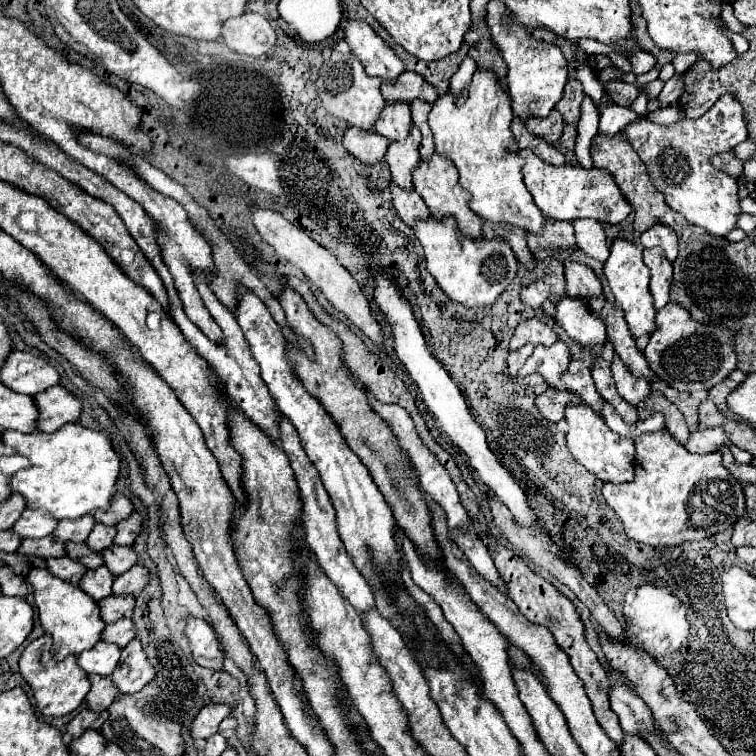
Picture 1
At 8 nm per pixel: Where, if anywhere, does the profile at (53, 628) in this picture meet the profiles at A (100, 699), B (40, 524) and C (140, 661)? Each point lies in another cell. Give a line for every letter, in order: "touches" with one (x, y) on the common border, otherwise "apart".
A: apart
B: apart
C: apart

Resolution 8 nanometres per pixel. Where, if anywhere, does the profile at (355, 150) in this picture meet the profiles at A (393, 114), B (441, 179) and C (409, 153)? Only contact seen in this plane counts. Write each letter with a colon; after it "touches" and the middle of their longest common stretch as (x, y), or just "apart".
A: touches (382, 135)
B: apart
C: touches (386, 151)

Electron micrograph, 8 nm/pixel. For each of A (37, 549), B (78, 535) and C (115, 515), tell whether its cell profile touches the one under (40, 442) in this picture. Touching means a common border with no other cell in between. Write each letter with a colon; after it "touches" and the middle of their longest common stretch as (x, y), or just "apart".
A: apart
B: touches (76, 518)
C: touches (108, 506)

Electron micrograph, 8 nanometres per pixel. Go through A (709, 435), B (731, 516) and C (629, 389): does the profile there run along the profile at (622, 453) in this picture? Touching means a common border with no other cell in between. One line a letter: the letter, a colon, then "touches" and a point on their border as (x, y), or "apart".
A: apart
B: touches (633, 466)
C: apart

